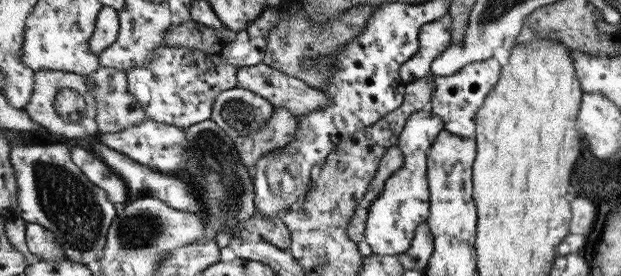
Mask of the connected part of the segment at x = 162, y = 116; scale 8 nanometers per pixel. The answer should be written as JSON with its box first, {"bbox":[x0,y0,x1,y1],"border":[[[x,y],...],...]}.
{"bbox":[128,46,238,128],"border":[[[160,46],[148,64],[136,66],[128,72],[128,89],[146,111],[148,120],[190,128],[211,119],[216,96],[236,88],[238,69],[228,65],[220,53],[206,54],[198,49]]]}

